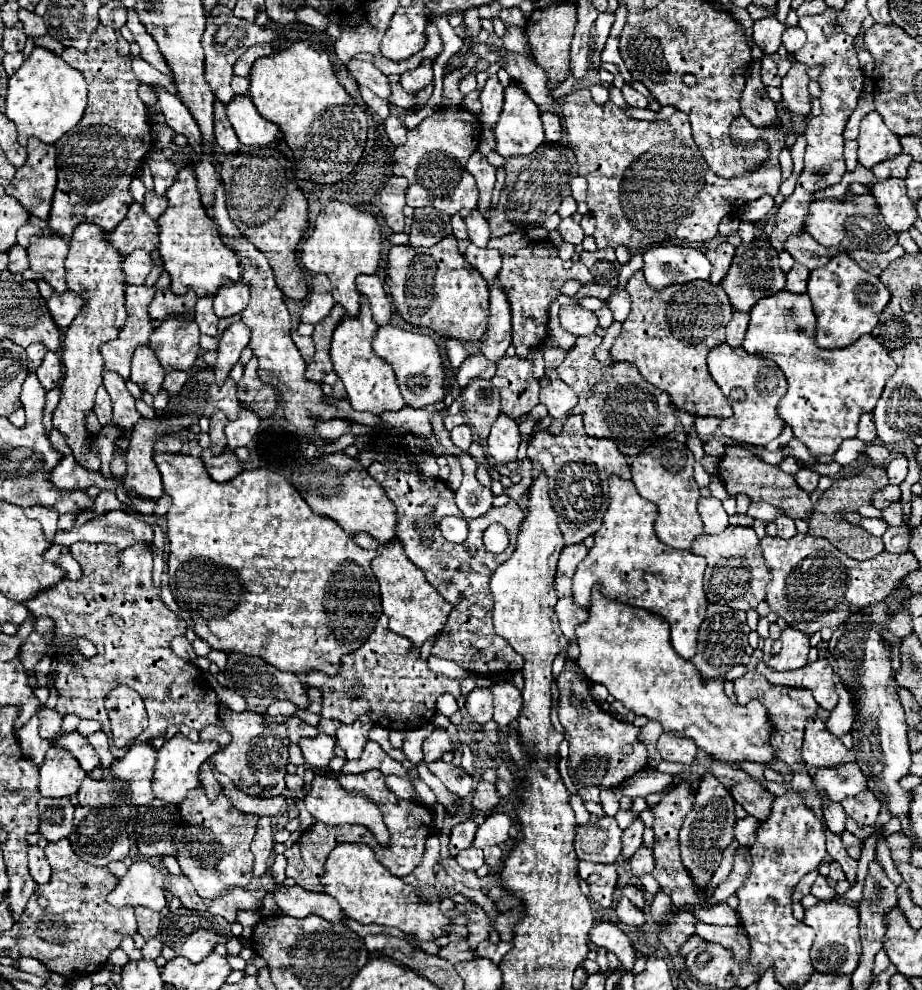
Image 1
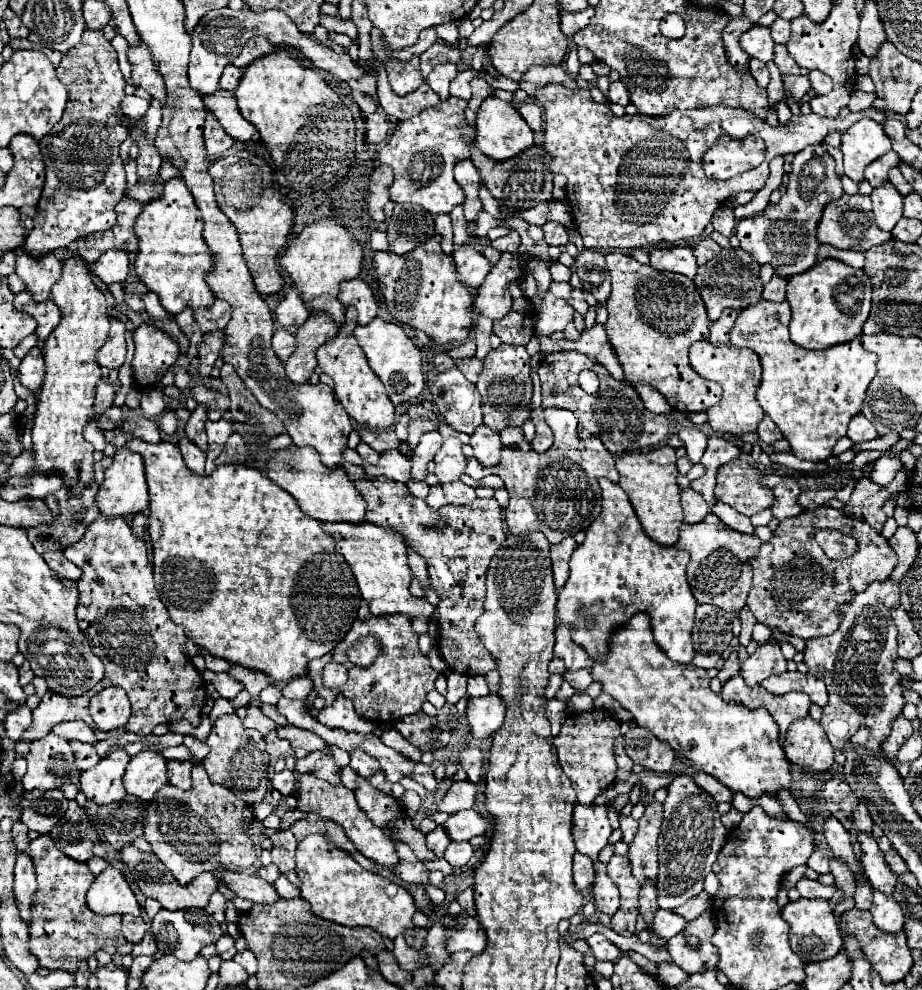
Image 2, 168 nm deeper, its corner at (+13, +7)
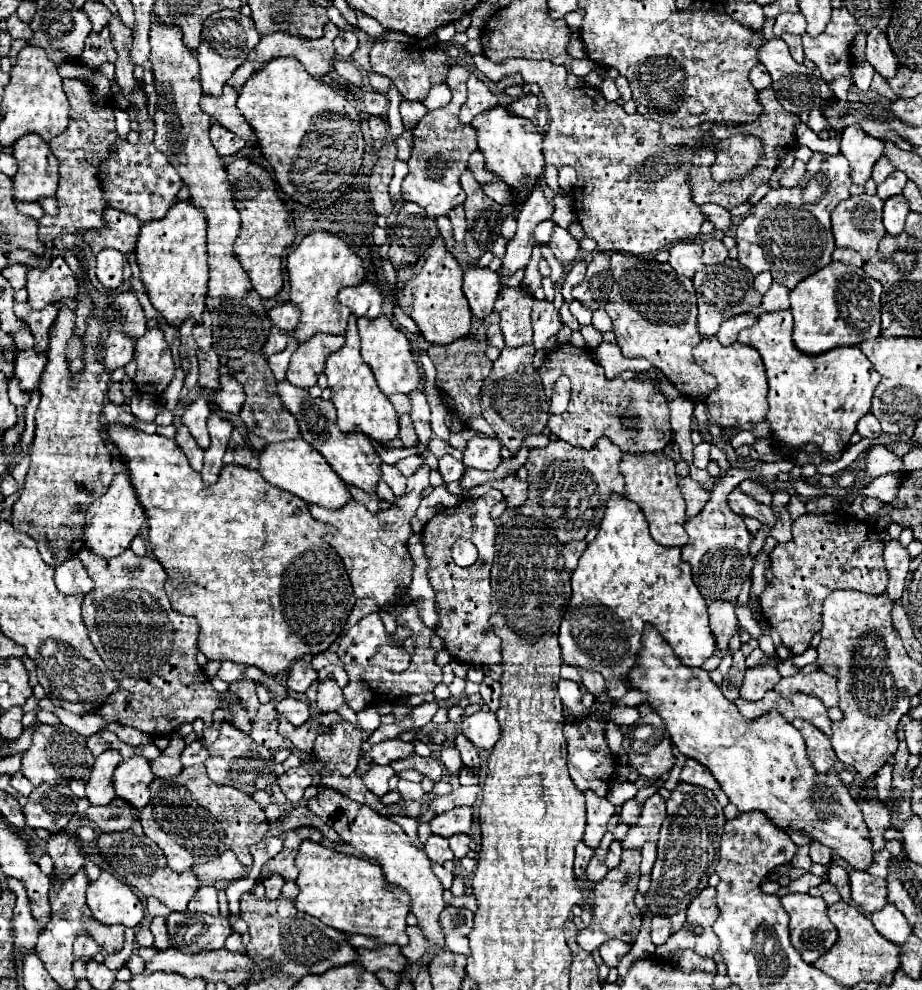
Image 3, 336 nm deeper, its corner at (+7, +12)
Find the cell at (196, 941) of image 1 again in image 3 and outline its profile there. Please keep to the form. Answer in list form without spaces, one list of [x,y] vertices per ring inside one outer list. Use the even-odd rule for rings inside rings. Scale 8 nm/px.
[[[178,914],[168,916],[170,946],[182,954],[196,954],[204,950],[224,948],[226,938],[232,934],[228,918],[208,914]]]

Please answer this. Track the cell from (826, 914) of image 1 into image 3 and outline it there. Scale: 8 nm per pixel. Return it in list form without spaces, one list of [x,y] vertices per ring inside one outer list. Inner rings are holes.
[[[786,894],[780,898],[790,916],[790,942],[804,962],[812,964],[838,938],[838,930],[828,920],[828,906],[810,894]]]

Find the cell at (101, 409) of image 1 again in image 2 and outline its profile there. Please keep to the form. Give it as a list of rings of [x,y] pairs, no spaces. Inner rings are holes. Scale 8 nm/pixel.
[[[100,381],[96,385],[96,399],[94,399],[94,407],[92,407],[92,413],[98,417],[102,415],[114,401],[114,387],[106,381]]]

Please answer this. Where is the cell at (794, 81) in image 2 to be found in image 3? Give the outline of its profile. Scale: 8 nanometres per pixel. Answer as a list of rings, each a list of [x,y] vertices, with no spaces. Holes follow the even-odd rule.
[[[774,38],[774,40],[766,42],[766,46],[760,48],[760,62],[770,72],[770,76],[772,76],[772,90],[776,94],[776,100],[784,106],[786,112],[800,116],[804,112],[810,112],[810,110],[822,106],[820,86],[818,86],[816,76],[804,64],[794,62],[794,58],[790,56],[790,50],[788,50],[788,46],[786,46],[784,40]]]

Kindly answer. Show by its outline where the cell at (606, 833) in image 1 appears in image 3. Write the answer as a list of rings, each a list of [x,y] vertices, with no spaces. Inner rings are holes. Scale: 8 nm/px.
[[[592,790],[584,792],[586,798],[586,810],[588,810],[588,822],[586,822],[586,832],[584,832],[584,844],[590,848],[596,848],[600,844],[600,838],[606,832],[606,824],[614,814],[614,806],[606,800],[596,796]]]

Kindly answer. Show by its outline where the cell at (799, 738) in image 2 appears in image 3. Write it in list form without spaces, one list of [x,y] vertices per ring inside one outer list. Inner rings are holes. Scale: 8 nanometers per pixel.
[[[794,720],[792,726],[806,740],[806,752],[808,752],[808,758],[810,758],[812,766],[816,768],[816,772],[818,774],[828,772],[834,766],[834,760],[836,760],[836,754],[830,746],[830,738],[824,736],[820,730],[816,730],[816,726],[812,726],[806,720]]]

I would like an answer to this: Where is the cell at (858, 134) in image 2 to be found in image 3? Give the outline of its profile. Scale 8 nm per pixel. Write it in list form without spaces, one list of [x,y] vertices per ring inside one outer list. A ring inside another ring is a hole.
[[[860,124],[848,126],[840,136],[840,154],[850,162],[850,178],[854,184],[864,184],[870,178],[872,166],[884,152],[884,142],[868,136]]]

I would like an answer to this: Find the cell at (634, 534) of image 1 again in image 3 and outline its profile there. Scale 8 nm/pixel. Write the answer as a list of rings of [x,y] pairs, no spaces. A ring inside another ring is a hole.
[[[612,496],[606,506],[606,516],[600,524],[598,536],[588,544],[578,568],[572,572],[572,598],[564,614],[558,642],[562,650],[562,662],[566,666],[598,672],[606,682],[624,680],[628,686],[628,672],[636,658],[628,658],[628,650],[640,650],[640,638],[644,624],[652,624],[662,638],[676,650],[684,666],[702,666],[716,652],[716,636],[708,624],[708,610],[702,594],[698,592],[690,566],[680,558],[680,548],[664,548],[652,540],[648,522],[642,510],[626,496]]]

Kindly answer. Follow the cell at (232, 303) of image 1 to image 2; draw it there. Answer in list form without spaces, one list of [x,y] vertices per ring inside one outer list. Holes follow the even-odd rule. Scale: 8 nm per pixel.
[[[216,299],[208,307],[194,309],[194,319],[198,321],[202,333],[208,333],[208,331],[214,331],[214,329],[224,329],[228,319],[230,319],[230,303]]]

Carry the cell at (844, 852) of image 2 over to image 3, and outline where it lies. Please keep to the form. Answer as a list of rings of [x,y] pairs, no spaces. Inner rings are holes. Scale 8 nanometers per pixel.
[[[850,870],[850,886],[852,886],[852,902],[866,914],[882,910],[884,904],[888,902],[884,880],[868,872]]]

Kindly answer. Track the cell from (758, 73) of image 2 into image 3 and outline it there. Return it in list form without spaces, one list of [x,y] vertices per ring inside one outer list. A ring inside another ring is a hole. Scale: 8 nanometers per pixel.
[[[756,64],[752,70],[750,70],[750,84],[756,88],[756,90],[764,90],[770,86],[770,78],[768,78],[768,70],[764,70],[762,64]]]

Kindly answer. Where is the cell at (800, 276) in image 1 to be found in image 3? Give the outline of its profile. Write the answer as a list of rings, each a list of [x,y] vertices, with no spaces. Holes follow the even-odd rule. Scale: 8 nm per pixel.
[[[772,284],[770,290],[764,294],[762,298],[762,306],[760,312],[780,312],[780,310],[788,310],[790,302],[788,302],[788,290],[784,290],[784,286],[780,284]]]

